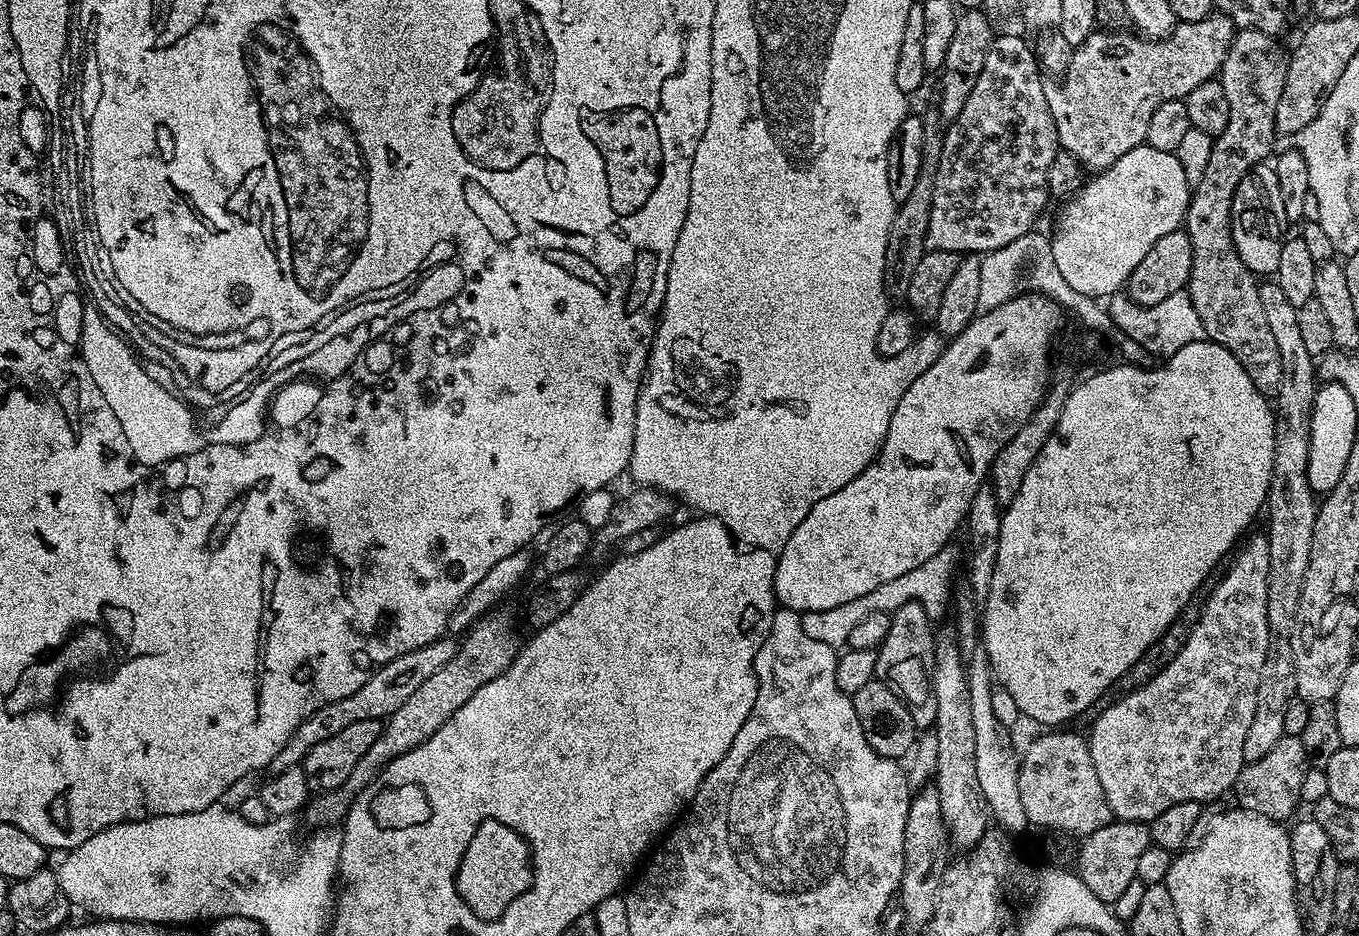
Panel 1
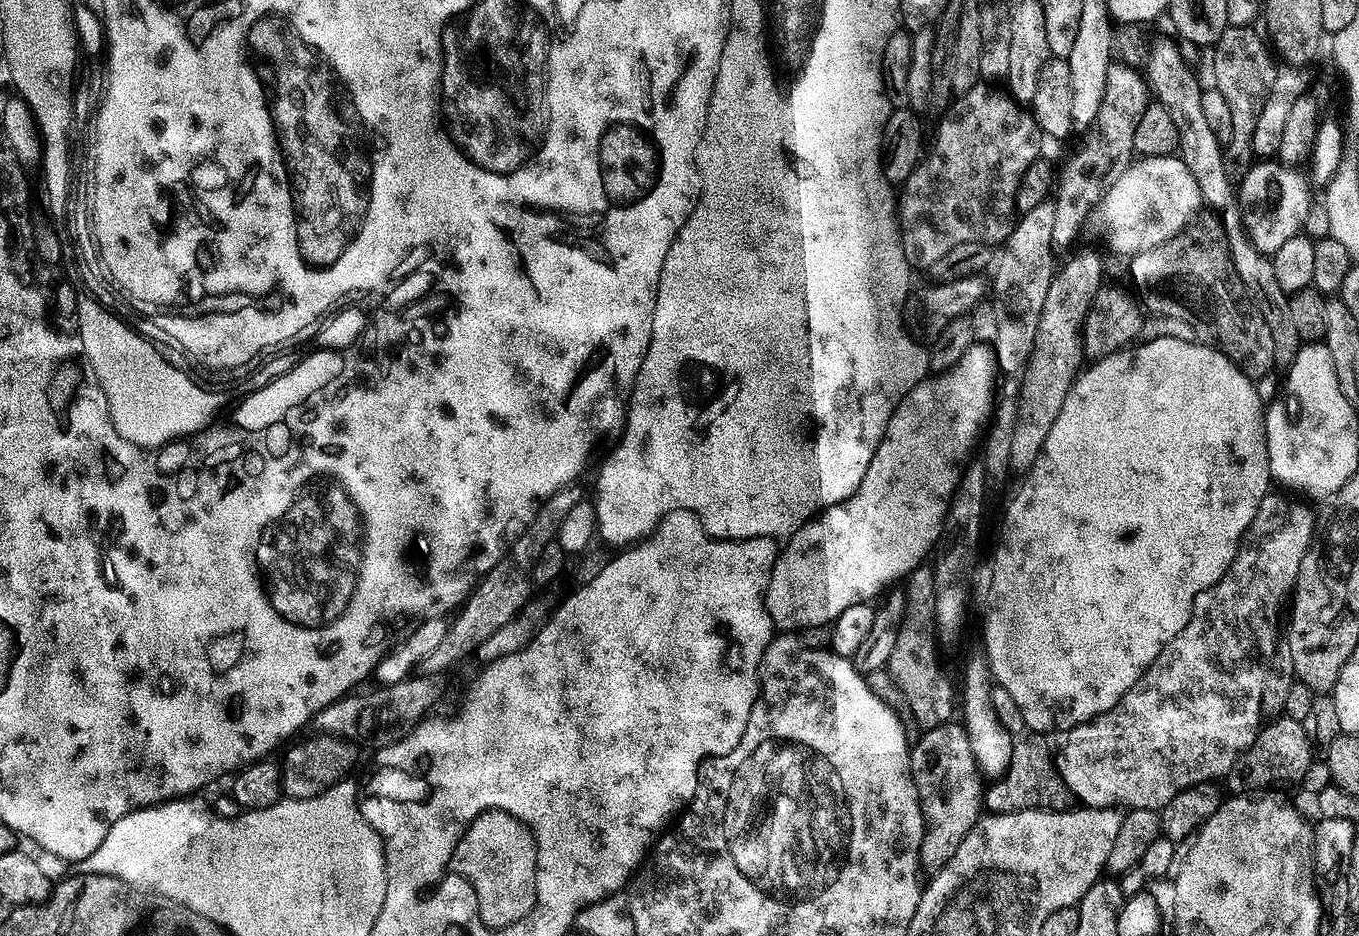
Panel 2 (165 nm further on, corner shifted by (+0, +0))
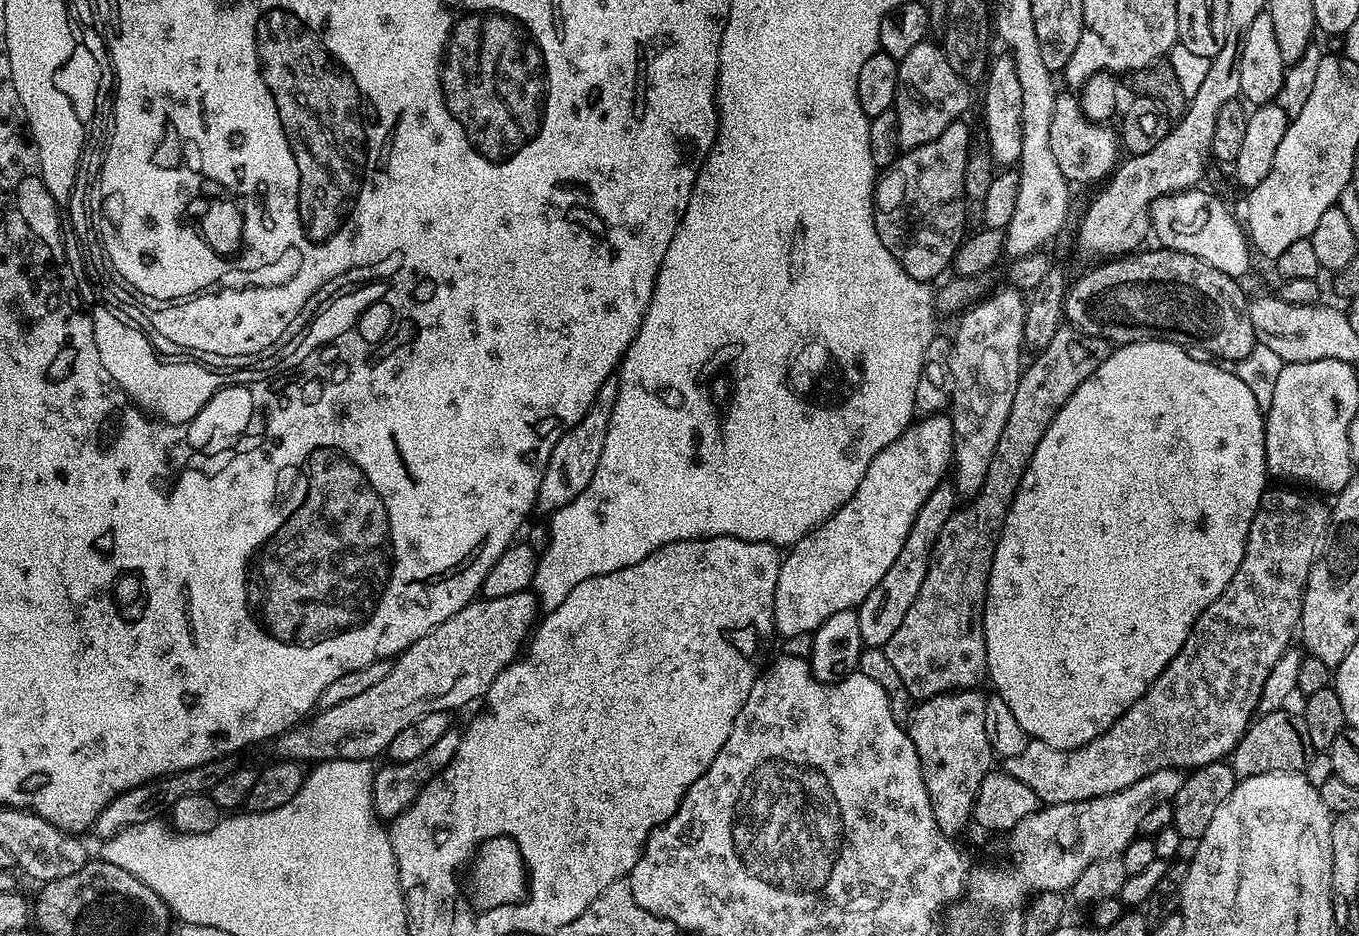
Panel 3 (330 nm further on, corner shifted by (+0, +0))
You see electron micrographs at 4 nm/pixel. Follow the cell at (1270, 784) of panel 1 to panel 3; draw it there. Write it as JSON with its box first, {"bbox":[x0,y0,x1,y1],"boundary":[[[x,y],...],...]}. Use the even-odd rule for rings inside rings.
{"bbox":[1230,710,1310,777],"boundary":[[[1289,710],[1266,712],[1244,731],[1244,736],[1236,743],[1230,763],[1237,777],[1257,776],[1271,772],[1303,772],[1308,762],[1310,745],[1303,715],[1296,716]]]}

